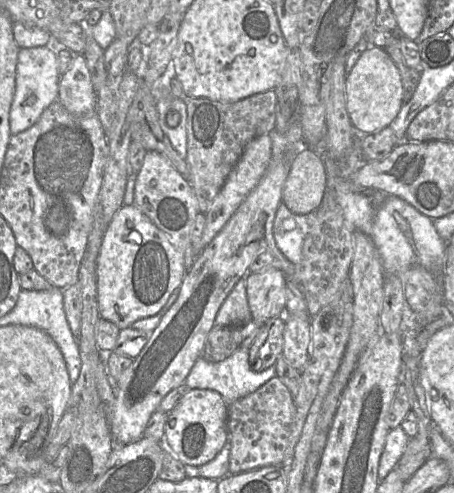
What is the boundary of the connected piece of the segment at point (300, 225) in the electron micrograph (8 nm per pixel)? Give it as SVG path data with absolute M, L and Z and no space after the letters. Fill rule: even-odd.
M281 203L276 211L273 236L278 249L293 264L298 265L302 245L316 219L316 210L305 215L296 215Z

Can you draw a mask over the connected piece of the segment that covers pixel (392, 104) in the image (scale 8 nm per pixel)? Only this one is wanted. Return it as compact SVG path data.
M370 45L361 54L346 77L345 90L347 111L359 134L371 134L390 126L403 105L401 76L384 47Z

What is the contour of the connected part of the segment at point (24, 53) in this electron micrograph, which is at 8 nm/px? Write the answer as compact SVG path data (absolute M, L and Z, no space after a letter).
M53 46L20 48L16 67L16 87L9 112L11 135L32 127L43 111L58 100L60 73L56 51Z

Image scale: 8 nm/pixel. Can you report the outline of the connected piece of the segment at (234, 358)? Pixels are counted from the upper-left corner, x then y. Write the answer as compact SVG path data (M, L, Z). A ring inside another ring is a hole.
M239 347L228 358L219 362L210 362L199 357L189 372L185 385L188 389L211 389L223 397L227 405L254 392L271 378L277 376L275 365L266 370L255 371L249 364L249 348Z

